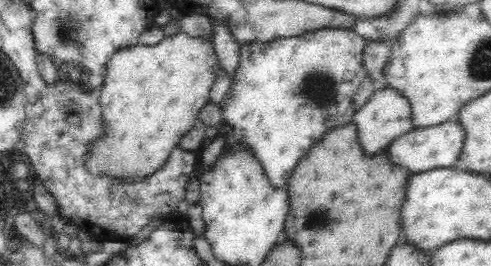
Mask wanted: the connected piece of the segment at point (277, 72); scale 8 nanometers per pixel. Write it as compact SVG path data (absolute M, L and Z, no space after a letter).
M321 27L298 36L241 46L230 91L218 104L222 115L220 124L224 127L225 155L236 153L236 149L247 149L261 166L268 186L285 189L300 159L307 157L330 131L353 123L357 111L354 95L366 73L363 62L366 41L347 27Z

